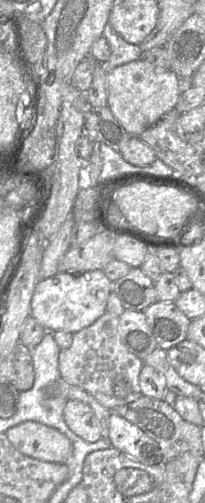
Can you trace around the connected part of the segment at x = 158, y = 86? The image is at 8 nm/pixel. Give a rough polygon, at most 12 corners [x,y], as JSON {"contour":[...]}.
{"contour":[[142,57],[108,71],[107,106],[131,137],[175,108],[182,80]]}

